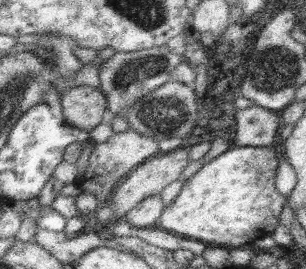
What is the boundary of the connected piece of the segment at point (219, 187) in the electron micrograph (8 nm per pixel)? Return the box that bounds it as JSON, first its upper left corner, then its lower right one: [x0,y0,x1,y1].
[159,146,286,248]

